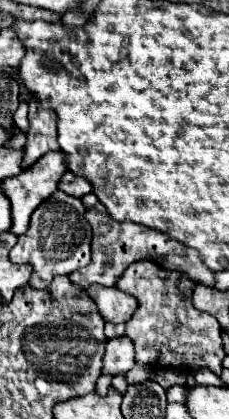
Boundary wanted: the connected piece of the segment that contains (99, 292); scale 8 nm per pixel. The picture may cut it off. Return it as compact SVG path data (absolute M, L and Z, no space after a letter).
M90 285L86 287L86 295L96 303L100 317L106 323L126 323L138 307L128 293L122 293L114 287Z

